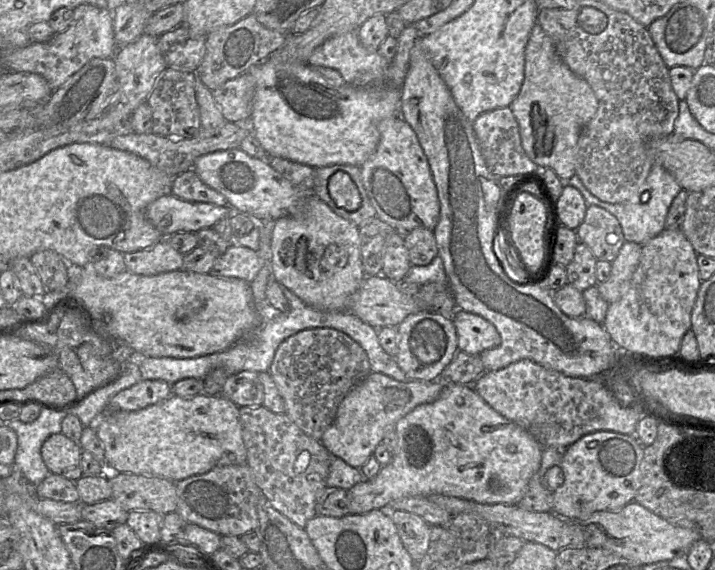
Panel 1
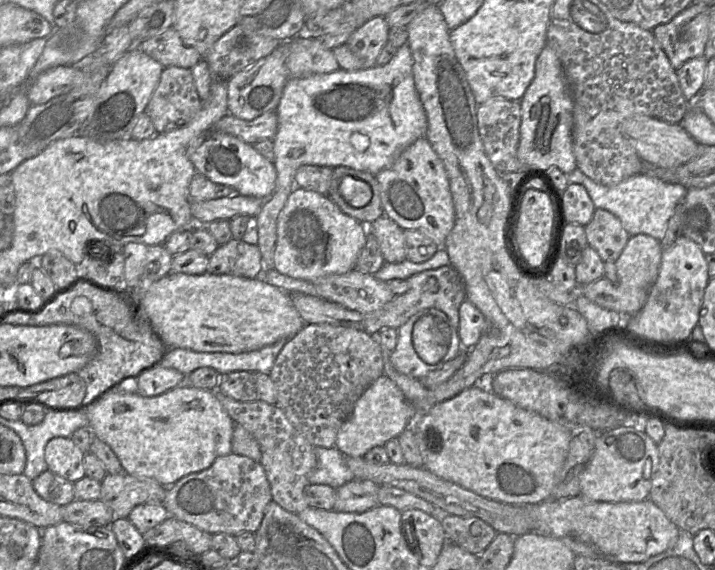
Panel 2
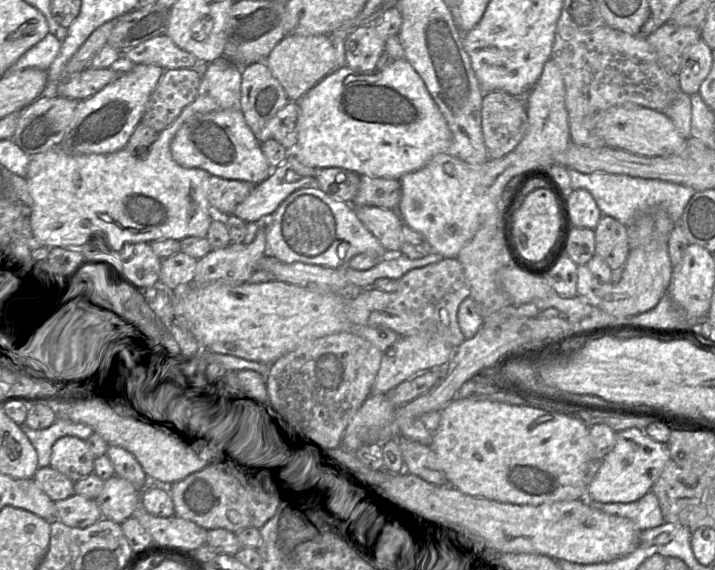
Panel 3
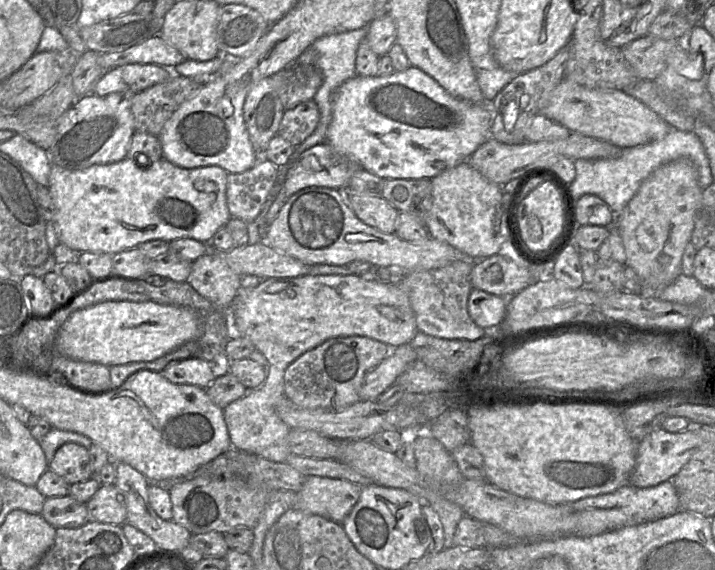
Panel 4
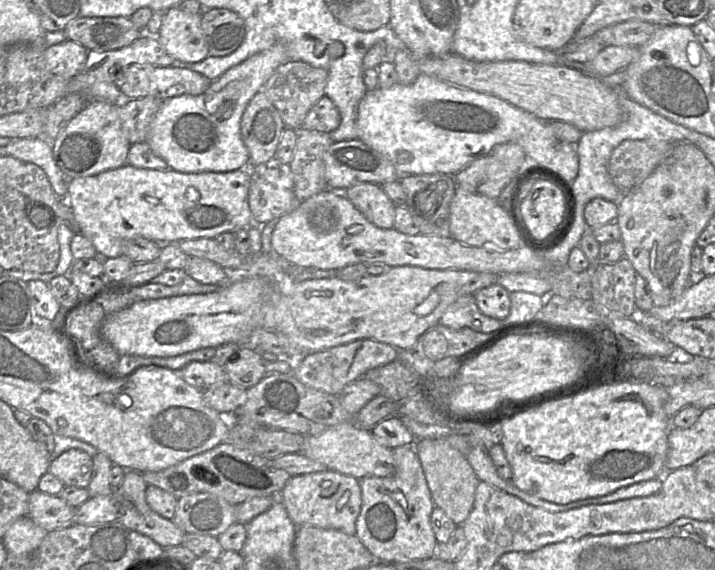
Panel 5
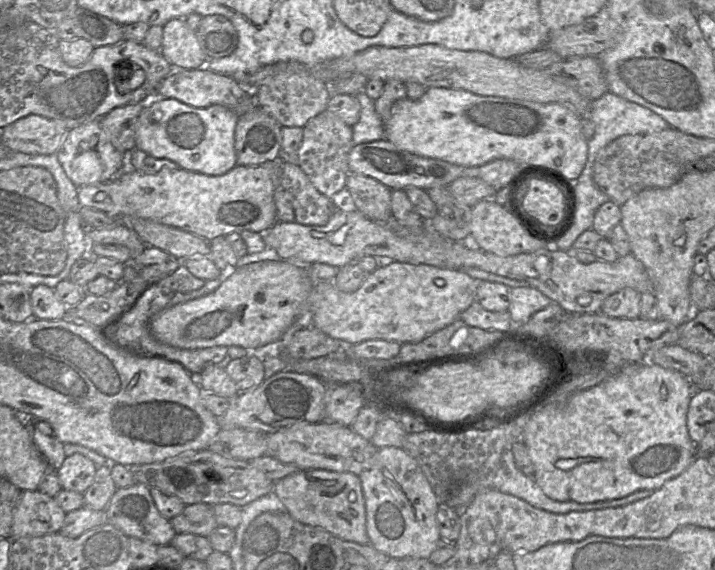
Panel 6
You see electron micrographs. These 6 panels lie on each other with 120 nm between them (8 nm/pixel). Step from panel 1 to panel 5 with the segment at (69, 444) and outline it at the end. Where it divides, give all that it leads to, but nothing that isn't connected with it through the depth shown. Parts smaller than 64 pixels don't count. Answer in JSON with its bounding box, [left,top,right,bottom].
[49,449,93,488]

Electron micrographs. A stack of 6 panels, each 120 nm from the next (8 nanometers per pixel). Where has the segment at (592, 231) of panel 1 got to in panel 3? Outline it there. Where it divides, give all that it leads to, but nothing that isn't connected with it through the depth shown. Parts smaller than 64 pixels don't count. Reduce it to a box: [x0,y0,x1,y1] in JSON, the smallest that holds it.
[595,215,630,270]

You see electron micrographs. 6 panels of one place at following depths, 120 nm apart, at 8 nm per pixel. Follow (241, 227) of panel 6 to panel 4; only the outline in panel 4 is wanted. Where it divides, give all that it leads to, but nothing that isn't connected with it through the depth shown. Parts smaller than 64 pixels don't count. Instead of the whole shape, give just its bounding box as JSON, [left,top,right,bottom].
[48,158,232,254]

